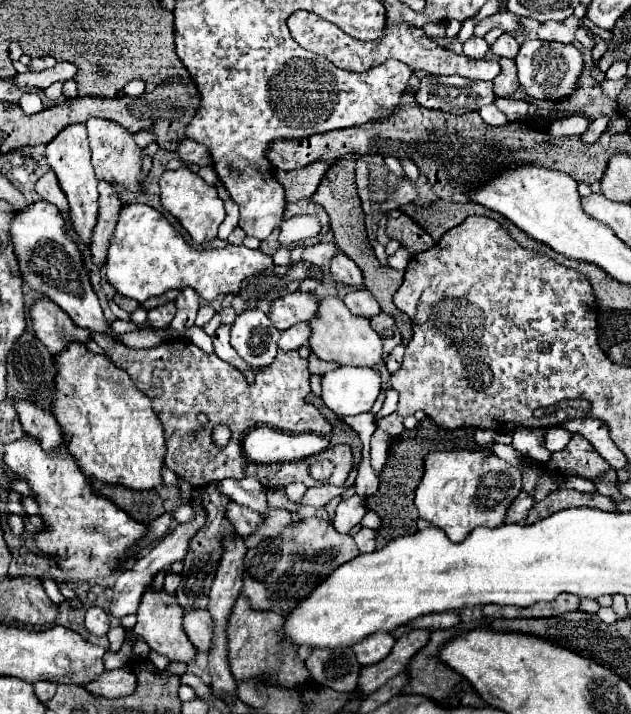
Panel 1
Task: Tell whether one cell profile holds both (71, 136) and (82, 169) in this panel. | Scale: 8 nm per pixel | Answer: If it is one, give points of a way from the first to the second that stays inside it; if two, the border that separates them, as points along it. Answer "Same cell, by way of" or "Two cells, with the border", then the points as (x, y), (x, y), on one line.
Same cell, by way of (71, 155)

